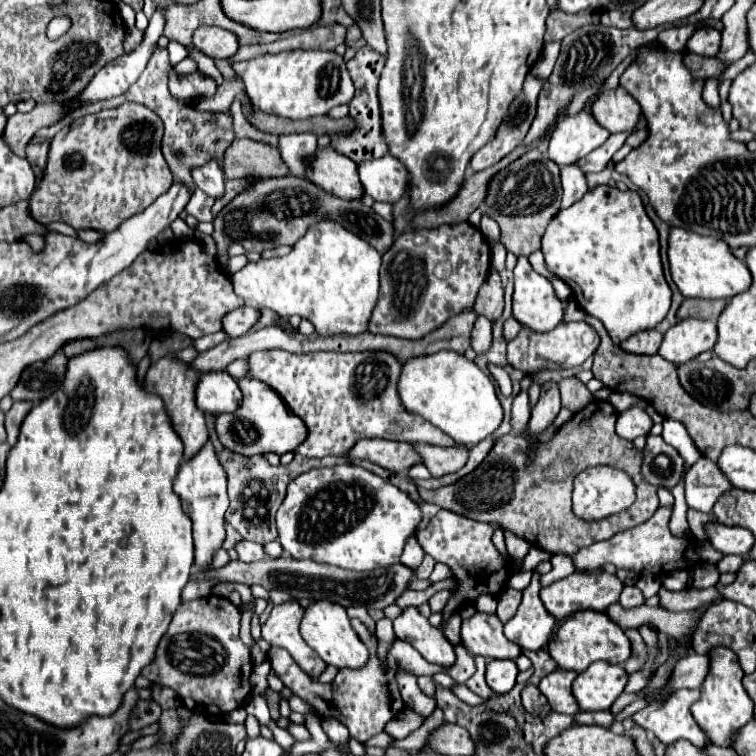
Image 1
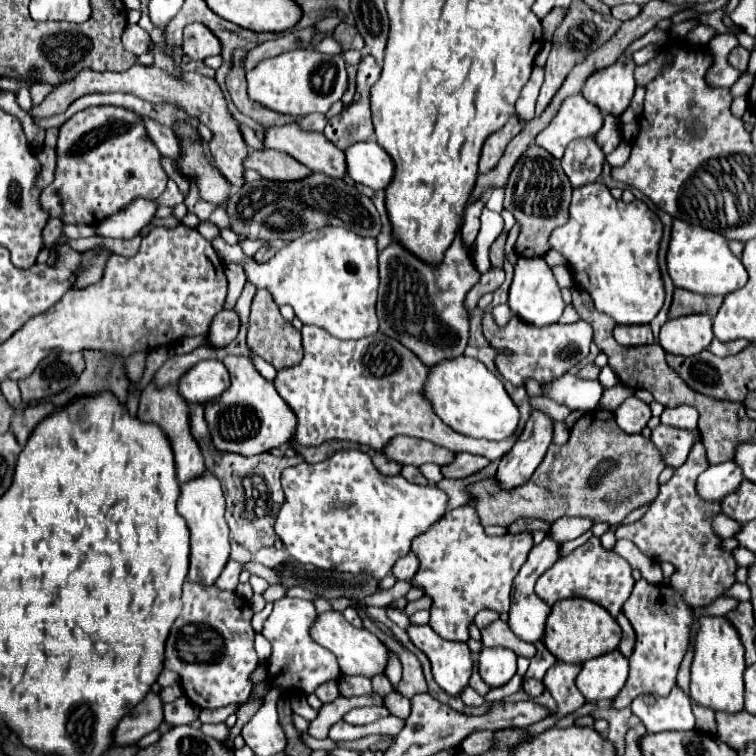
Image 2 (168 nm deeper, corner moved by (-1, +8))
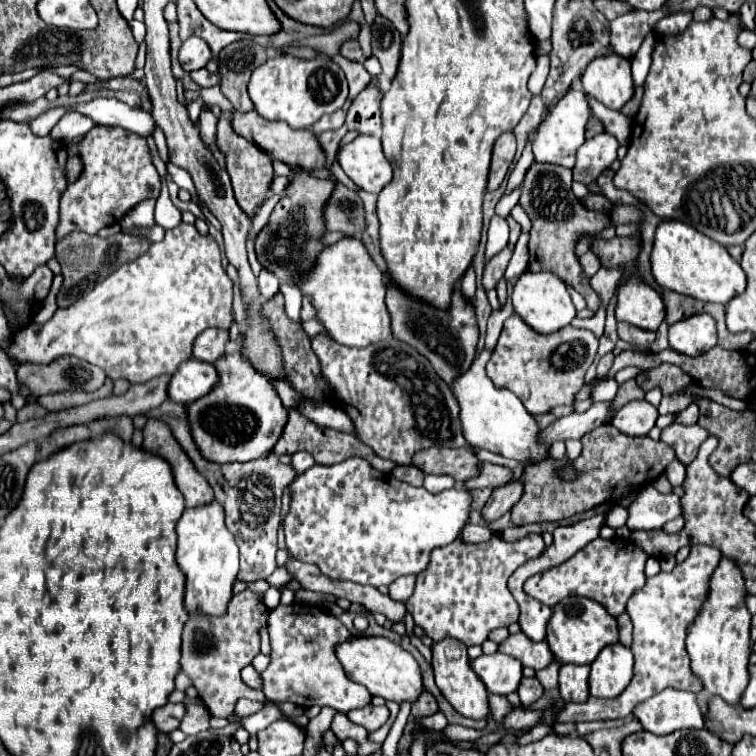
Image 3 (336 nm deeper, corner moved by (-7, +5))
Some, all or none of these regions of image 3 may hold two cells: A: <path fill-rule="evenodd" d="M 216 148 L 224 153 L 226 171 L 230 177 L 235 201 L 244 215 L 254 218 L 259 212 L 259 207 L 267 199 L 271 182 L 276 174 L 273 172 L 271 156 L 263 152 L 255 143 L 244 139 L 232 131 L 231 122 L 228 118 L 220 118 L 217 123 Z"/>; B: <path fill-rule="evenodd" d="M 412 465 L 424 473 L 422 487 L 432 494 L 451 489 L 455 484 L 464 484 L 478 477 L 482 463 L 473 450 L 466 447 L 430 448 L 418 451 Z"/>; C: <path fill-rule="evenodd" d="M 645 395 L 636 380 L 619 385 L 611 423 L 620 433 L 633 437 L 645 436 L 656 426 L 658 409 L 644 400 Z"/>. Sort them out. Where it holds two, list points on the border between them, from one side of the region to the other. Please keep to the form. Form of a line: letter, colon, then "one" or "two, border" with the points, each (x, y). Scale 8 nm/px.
A: one
B: two, border (424, 474), (448, 474), (457, 482)
C: two, border (643, 400), (636, 399), (626, 402), (613, 414)

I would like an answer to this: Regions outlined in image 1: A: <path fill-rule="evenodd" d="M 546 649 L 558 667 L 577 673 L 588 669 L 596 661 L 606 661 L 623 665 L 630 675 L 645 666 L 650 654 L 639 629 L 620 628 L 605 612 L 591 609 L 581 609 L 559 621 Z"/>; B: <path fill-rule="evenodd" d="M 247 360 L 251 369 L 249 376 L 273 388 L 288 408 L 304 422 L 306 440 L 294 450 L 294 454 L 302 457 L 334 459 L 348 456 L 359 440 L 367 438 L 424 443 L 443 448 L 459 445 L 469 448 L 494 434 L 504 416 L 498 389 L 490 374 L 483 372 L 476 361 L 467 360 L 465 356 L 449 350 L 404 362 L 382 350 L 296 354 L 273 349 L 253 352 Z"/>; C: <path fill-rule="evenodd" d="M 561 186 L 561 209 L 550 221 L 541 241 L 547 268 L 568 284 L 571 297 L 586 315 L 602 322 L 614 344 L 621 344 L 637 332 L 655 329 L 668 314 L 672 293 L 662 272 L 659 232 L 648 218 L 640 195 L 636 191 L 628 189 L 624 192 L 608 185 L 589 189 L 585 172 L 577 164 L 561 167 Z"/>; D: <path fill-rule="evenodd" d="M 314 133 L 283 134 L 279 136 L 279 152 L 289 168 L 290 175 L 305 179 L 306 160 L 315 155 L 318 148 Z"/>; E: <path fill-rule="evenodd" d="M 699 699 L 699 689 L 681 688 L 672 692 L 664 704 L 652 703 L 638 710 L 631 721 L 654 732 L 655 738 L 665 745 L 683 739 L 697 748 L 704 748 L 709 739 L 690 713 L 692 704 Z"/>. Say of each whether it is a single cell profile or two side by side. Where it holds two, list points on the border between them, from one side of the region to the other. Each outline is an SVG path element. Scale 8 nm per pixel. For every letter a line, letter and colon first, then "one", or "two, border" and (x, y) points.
A: two, border (623, 629), (622, 631), (630, 645), (630, 655), (623, 662), (623, 665)
B: two, border (403, 362), (396, 382), (396, 391), (403, 405), (409, 411), (427, 419), (459, 444)
C: two, border (588, 188), (580, 199), (567, 208), (561, 209)
D: one
E: one

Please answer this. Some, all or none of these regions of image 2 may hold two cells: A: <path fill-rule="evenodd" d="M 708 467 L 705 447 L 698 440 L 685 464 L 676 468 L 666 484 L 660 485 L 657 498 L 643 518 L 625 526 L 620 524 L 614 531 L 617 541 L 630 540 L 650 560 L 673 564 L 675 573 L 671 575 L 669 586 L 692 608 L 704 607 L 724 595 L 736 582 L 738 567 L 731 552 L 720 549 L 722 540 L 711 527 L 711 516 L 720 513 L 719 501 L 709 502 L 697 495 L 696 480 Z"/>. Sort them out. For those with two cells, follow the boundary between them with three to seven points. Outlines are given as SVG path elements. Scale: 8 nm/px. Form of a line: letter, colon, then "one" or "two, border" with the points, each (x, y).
A: one

